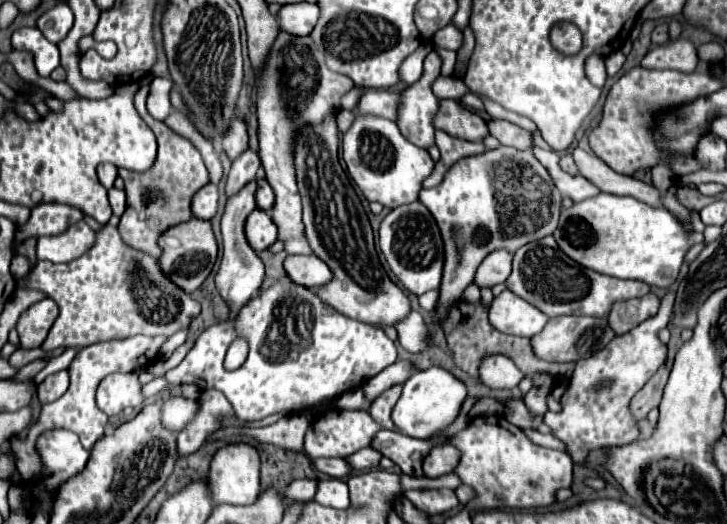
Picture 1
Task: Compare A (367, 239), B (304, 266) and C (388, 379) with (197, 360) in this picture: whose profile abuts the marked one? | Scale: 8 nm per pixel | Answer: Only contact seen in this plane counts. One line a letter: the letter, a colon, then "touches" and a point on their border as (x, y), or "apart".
A: touches (344, 313)
B: touches (301, 284)
C: touches (379, 372)

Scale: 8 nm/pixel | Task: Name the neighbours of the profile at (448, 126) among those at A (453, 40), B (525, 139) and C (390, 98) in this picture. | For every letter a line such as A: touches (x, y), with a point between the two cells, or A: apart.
A: apart
B: touches (487, 128)
C: apart

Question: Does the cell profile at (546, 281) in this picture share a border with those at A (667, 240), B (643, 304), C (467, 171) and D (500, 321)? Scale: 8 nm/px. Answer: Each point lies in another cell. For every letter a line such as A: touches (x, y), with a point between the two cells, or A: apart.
A: touches (594, 269)
B: touches (625, 300)
C: touches (532, 241)
D: touches (529, 301)

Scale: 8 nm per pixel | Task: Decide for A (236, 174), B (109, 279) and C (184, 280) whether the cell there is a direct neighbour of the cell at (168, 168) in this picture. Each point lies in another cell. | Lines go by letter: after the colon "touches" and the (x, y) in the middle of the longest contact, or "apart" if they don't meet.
A: apart
B: touches (133, 246)
C: touches (165, 232)

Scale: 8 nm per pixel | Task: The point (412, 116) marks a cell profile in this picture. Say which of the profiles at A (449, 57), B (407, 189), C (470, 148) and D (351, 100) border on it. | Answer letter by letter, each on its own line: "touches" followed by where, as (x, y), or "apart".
A: touches (440, 60)
B: touches (407, 139)
C: touches (434, 136)
D: apart

